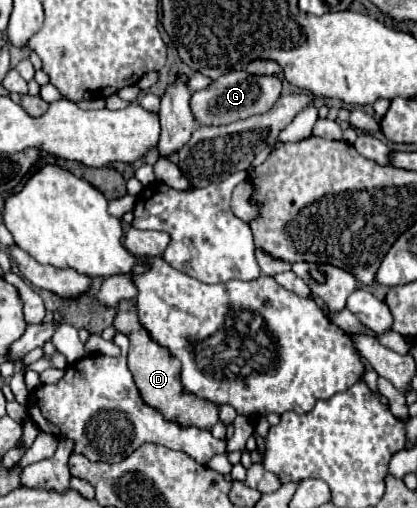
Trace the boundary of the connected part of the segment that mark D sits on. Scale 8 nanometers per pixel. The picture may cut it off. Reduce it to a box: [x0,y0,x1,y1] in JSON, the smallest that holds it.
[112,301,218,429]

